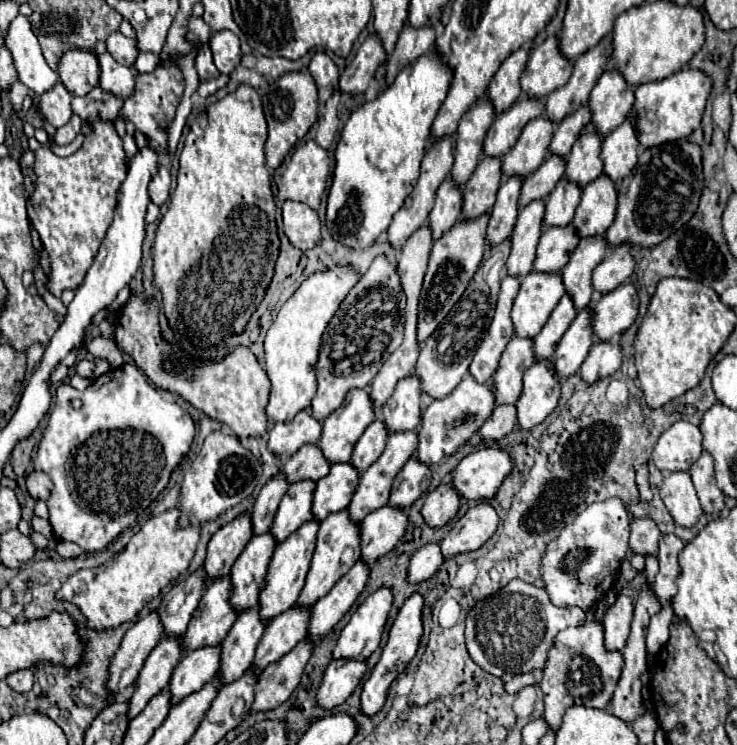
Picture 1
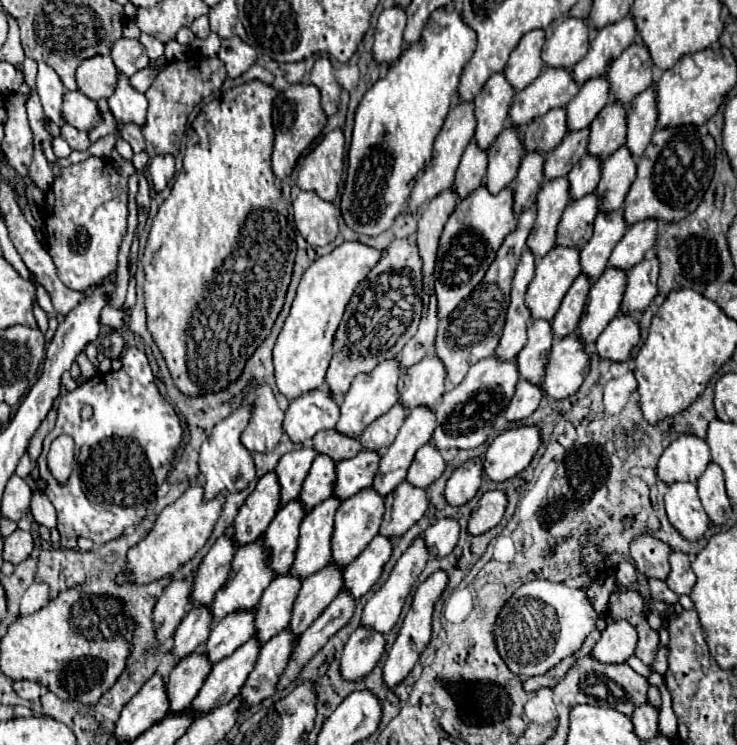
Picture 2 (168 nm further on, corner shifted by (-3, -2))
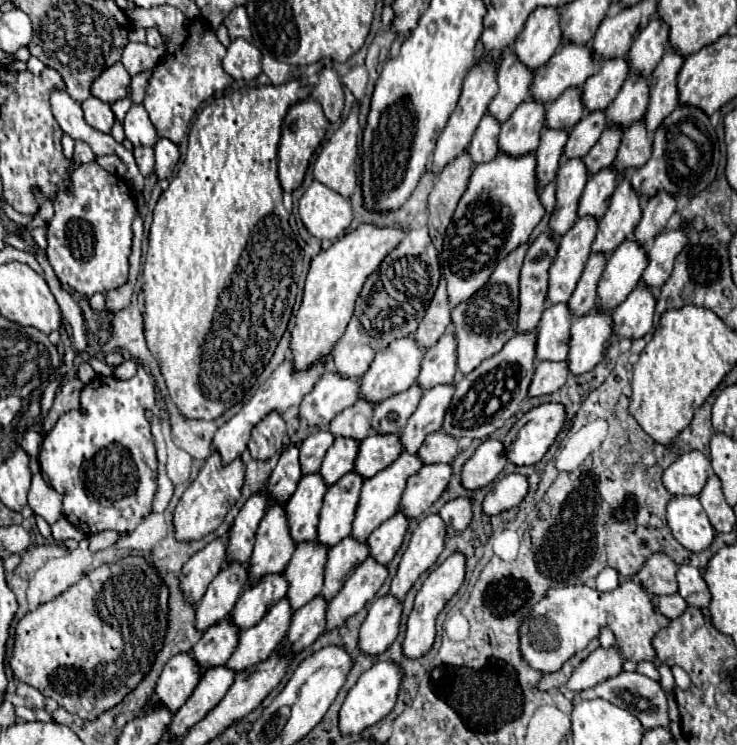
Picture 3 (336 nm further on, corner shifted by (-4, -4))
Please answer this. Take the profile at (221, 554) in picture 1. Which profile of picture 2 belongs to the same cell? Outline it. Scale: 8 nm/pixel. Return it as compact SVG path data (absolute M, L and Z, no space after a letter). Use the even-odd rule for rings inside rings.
M269 471L257 481L255 491L247 497L239 509L239 515L235 517L233 533L239 545L255 541L259 535L263 535L279 509L279 499L281 485L277 481L277 473Z

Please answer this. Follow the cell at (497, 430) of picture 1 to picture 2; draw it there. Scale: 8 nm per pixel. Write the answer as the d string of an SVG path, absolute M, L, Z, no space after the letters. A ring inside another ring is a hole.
M519 381L517 383L517 391L505 411L505 417L509 421L519 421L529 417L541 403L543 393L541 393L541 385L529 385L529 381Z

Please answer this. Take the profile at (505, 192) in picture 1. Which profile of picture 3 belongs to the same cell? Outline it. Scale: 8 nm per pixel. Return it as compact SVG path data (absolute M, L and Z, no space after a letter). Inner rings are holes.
M554 129L542 131L540 145L536 149L536 183L540 191L546 187L546 183L554 181L566 139L568 139L566 131L554 131Z

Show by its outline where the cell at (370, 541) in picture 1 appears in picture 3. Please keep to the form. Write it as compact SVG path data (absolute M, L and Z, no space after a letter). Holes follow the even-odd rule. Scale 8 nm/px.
M450 465L422 467L418 473L408 477L398 511L410 519L426 513L432 507L432 503L442 495L448 481Z

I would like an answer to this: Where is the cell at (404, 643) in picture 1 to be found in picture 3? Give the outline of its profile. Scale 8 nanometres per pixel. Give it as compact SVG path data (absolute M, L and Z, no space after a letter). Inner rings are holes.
M454 553L450 555L440 567L436 567L428 577L426 581L422 583L418 595L416 595L416 601L414 601L414 609L412 613L408 615L408 627L406 627L406 639L402 643L402 651L404 651L404 657L408 659L420 659L422 655L428 653L428 649L432 647L434 643L434 635L436 635L436 617L438 613L444 609L444 605L454 597L454 593L460 589L464 581L464 559L462 555Z

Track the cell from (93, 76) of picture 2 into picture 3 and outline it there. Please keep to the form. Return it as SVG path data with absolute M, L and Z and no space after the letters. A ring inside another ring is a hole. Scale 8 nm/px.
M114 63L112 67L104 69L92 83L90 91L104 103L114 103L128 95L130 89L130 75L122 63Z

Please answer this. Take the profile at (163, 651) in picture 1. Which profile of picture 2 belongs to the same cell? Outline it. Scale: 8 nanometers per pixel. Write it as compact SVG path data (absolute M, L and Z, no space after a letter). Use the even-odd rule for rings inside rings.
M193 605L189 613L183 617L175 631L175 645L173 651L177 659L197 651L199 647L205 645L211 633L211 623L213 623L213 613L211 605Z

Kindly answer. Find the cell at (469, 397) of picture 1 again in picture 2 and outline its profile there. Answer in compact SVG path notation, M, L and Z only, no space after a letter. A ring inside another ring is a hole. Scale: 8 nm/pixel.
M495 355L487 357L485 361L477 361L465 375L465 379L447 391L441 401L435 405L437 413L437 429L433 433L433 445L437 449L473 449L479 447L495 429L493 421L509 407L513 399L515 385L517 385L517 363L515 359L501 361Z

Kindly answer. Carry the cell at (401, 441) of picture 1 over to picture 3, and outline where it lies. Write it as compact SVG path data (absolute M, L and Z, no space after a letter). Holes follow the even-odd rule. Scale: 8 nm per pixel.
M438 385L422 395L418 409L412 413L412 417L408 419L408 425L400 435L404 453L414 455L422 447L424 437L430 433L436 433L442 427L444 413L450 405L452 395L454 395L452 385Z

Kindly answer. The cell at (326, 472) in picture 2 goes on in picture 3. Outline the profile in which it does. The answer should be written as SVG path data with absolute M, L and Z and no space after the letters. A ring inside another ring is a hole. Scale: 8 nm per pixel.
M336 439L334 445L328 449L320 467L320 477L324 479L324 483L332 487L346 473L350 473L356 455L358 455L358 443L354 443L354 439Z

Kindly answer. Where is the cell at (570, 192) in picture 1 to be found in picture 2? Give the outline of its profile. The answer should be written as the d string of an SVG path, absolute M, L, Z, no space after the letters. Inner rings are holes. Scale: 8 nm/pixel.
M587 153L567 175L569 179L569 193L573 199L581 199L583 195L597 189L601 179L601 165L603 161L591 153Z

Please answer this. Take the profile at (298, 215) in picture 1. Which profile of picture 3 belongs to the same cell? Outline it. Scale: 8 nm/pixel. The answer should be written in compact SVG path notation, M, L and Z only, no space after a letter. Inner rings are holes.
M312 183L298 201L298 211L306 229L318 239L338 239L346 233L352 221L352 209L348 199L322 187L322 183Z

